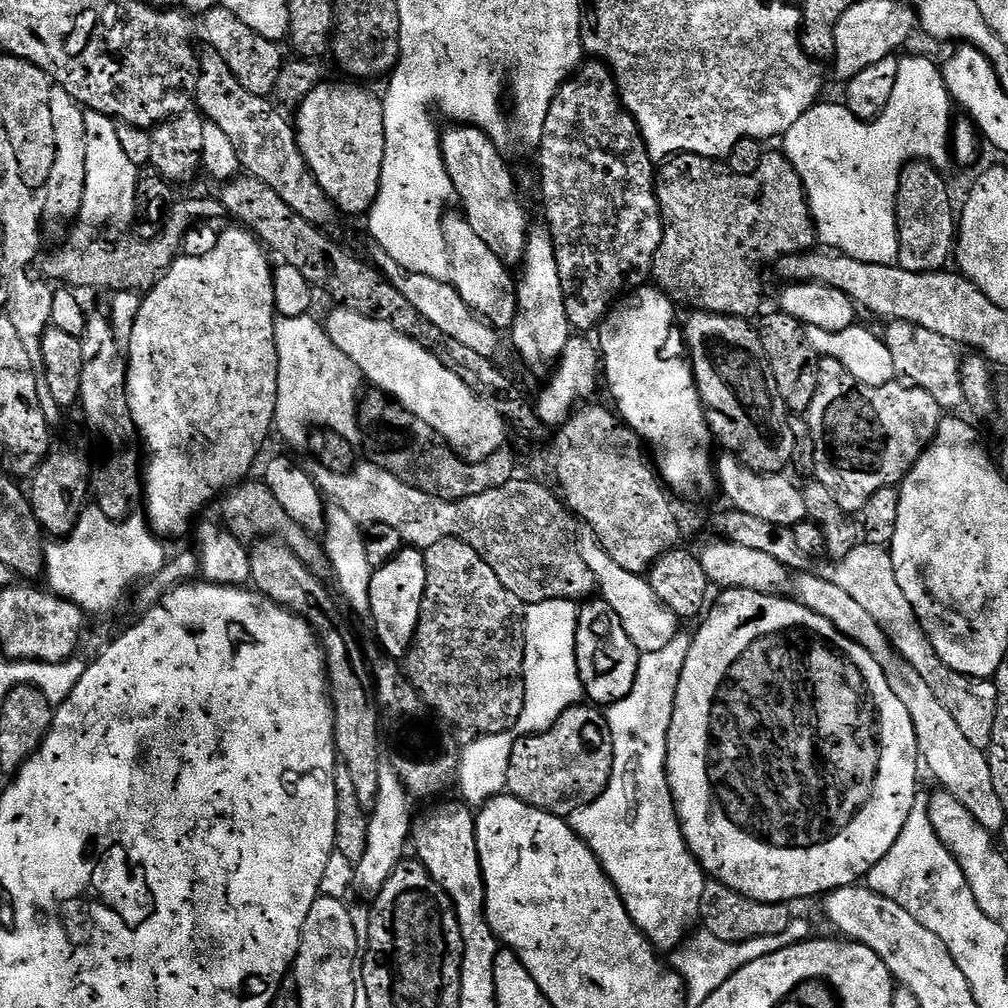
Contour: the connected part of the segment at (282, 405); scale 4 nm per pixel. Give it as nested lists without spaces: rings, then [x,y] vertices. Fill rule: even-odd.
[[[309,314],[298,318],[280,316],[276,322],[278,346],[278,406],[275,431],[288,444],[304,446],[311,429],[329,428],[353,442],[360,439],[356,421],[362,399],[360,371],[330,342],[327,327]]]

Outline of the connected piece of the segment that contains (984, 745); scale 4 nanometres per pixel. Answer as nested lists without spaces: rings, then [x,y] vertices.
[[[861,542],[854,550],[850,550],[846,555],[828,563],[832,564],[824,564],[818,568],[818,575],[834,582],[834,586],[839,586],[841,590],[846,590],[846,594],[850,594],[850,598],[855,598],[870,613],[870,618],[874,618],[880,623],[880,628],[888,635],[888,640],[900,658],[908,667],[915,670],[918,678],[922,678],[922,682],[926,682],[926,686],[930,686],[930,690],[934,690],[934,698],[938,698],[938,702],[942,702],[942,706],[946,706],[950,718],[954,718],[954,722],[958,722],[958,727],[962,729],[962,735],[975,748],[987,750],[990,746],[990,734],[994,734],[994,714],[998,710],[996,685],[991,679],[979,680],[973,676],[950,670],[950,666],[946,666],[946,662],[942,662],[942,658],[938,658],[938,650],[934,650],[926,630],[920,625],[914,606],[910,606],[910,598],[906,598],[906,594],[902,594],[902,586],[898,586],[898,574],[894,574],[891,551],[882,546]]]

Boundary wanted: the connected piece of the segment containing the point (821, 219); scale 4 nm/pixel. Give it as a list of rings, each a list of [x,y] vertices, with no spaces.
[[[908,56],[900,60],[898,66],[898,82],[894,82],[894,94],[890,94],[890,102],[886,106],[886,110],[882,110],[882,114],[875,120],[863,121],[857,118],[843,103],[824,104],[818,102],[806,114],[802,114],[802,118],[798,118],[798,122],[794,122],[794,126],[790,126],[790,130],[785,132],[782,137],[782,151],[787,156],[788,161],[794,166],[794,170],[798,170],[798,174],[804,183],[804,192],[808,196],[808,207],[812,210],[812,220],[816,223],[816,235],[819,243],[825,249],[835,250],[839,255],[849,256],[855,260],[862,262],[870,262],[871,264],[896,264],[896,255],[898,254],[898,230],[896,229],[896,195],[898,194],[898,186],[900,185],[900,171],[904,165],[913,160],[923,160],[925,162],[940,162],[936,160],[949,159],[950,156],[950,125],[953,123],[954,105],[952,97],[948,95],[946,86],[944,85],[944,76],[941,74],[937,61],[927,60],[924,56]]]

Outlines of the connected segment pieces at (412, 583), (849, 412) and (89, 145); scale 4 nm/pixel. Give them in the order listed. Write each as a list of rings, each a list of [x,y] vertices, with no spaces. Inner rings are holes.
[[[405,546],[390,562],[375,569],[370,582],[371,623],[376,623],[376,636],[384,647],[385,657],[400,662],[412,649],[412,639],[420,621],[420,607],[426,590],[426,562],[423,551]]]
[[[824,358],[820,361],[818,388],[814,390],[814,402],[810,402],[806,419],[812,423],[808,432],[812,435],[812,448],[816,451],[815,479],[832,491],[842,510],[859,514],[877,490],[899,485],[920,461],[924,449],[936,439],[942,410],[938,402],[926,394],[926,390],[913,388],[904,382],[866,386],[866,382],[858,382],[858,378],[854,378],[842,362]]]
[[[85,111],[86,118],[86,194],[79,219],[92,224],[112,224],[115,220],[133,219],[136,207],[138,169],[126,157],[118,140],[117,121],[111,116]],[[92,223],[92,224],[91,224]]]

